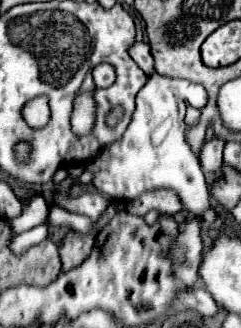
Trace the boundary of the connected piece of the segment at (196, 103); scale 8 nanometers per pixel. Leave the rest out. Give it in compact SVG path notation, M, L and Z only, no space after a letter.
M153 74L137 94L137 110L121 140L103 148L101 154L87 166L95 172L95 188L111 200L131 200L151 190L175 190L183 202L183 210L201 214L209 208L209 190L199 158L187 142L187 126L183 122L189 106L203 108L207 104L207 90L201 84L187 80L165 78Z

